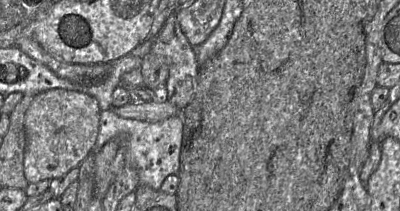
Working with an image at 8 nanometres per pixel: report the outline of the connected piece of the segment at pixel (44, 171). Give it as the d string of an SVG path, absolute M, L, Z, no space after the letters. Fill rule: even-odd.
M58 88L34 96L25 114L24 174L28 183L52 180L78 167L93 152L100 113L98 101L84 92Z

